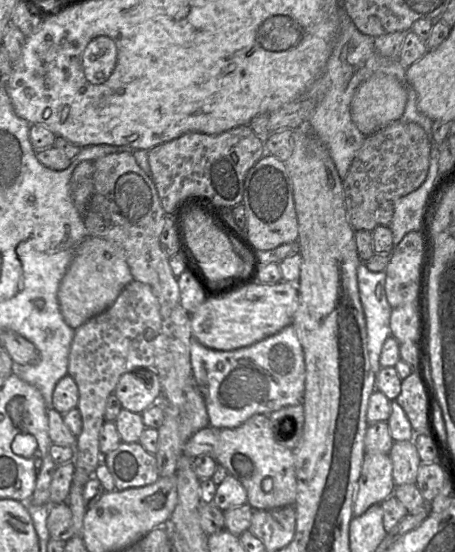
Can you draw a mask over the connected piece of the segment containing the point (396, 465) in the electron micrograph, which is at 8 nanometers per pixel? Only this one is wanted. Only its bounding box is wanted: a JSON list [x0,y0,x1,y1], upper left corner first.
[389,440,422,486]

